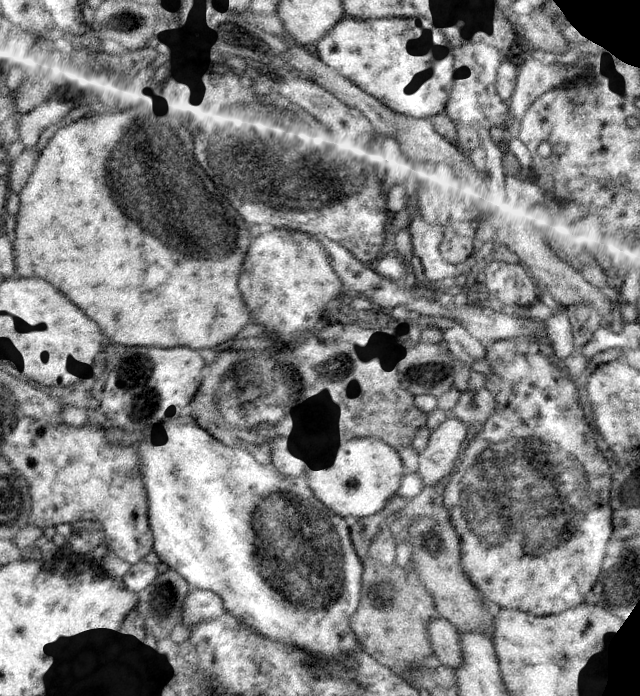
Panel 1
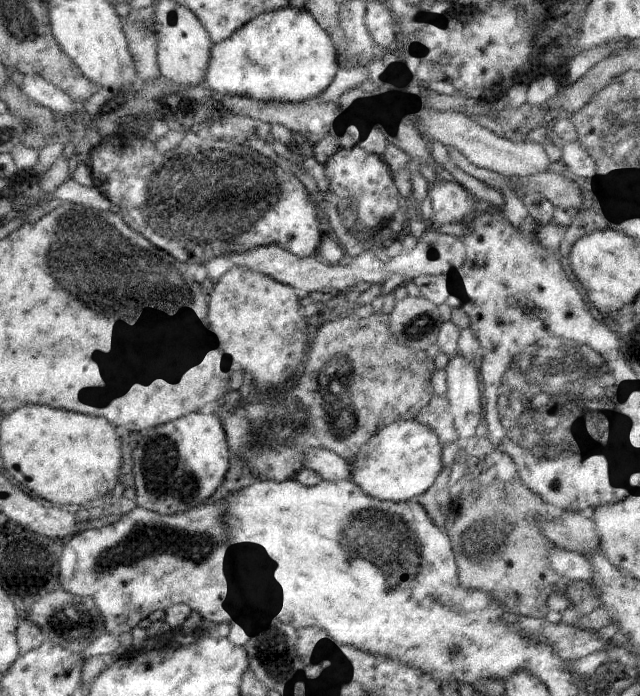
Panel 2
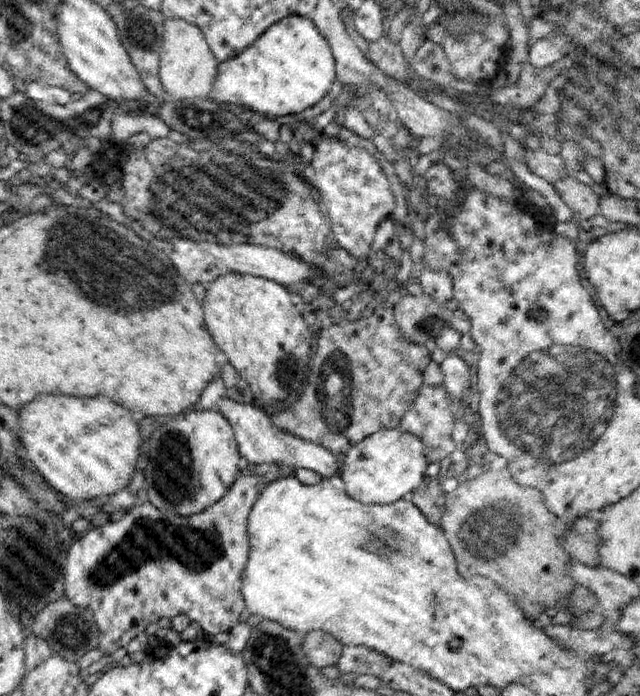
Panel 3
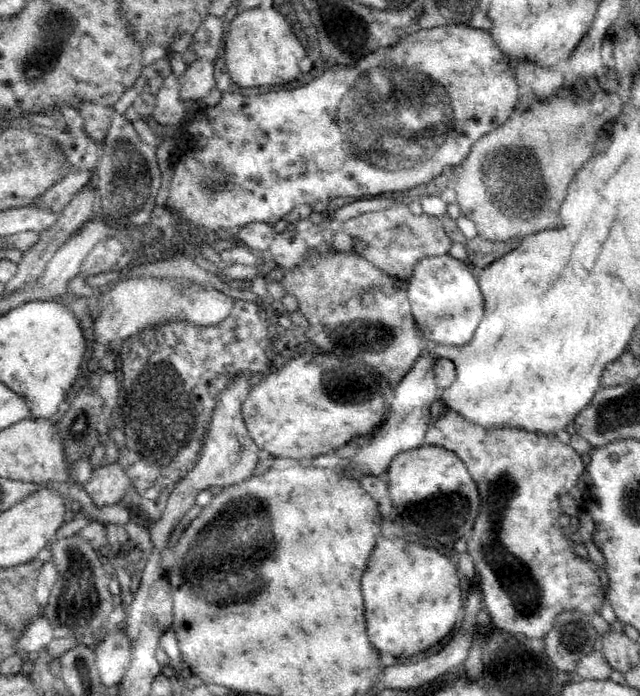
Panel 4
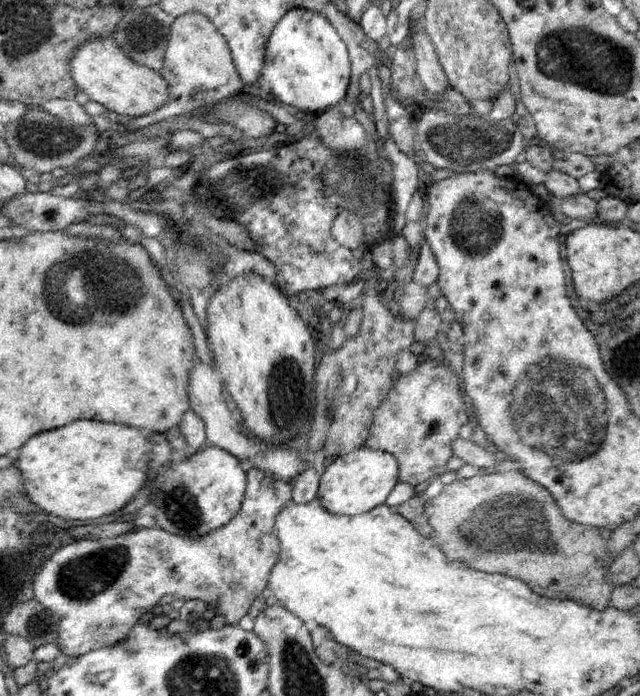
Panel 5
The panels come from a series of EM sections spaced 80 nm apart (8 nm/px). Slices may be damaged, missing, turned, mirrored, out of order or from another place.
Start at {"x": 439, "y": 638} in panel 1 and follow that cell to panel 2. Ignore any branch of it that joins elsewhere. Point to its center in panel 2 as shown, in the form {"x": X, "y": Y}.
{"x": 571, "y": 566}

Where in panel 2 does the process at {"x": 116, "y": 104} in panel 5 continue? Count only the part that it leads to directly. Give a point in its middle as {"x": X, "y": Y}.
{"x": 86, "y": 27}

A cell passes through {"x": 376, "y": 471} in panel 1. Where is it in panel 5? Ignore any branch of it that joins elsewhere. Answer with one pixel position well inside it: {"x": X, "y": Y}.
{"x": 349, "y": 486}

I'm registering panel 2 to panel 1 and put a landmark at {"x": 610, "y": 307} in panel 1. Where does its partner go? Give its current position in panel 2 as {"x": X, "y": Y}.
{"x": 563, "y": 187}

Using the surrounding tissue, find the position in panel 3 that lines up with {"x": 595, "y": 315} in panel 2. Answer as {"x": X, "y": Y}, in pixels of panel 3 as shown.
{"x": 606, "y": 320}

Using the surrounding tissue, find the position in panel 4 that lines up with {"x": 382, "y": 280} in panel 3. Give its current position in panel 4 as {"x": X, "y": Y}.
{"x": 258, "y": 283}

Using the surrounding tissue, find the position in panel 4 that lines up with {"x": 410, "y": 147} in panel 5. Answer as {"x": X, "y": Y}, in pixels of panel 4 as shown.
{"x": 129, "y": 243}

